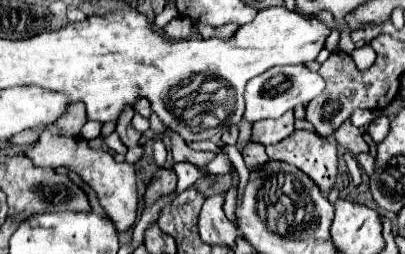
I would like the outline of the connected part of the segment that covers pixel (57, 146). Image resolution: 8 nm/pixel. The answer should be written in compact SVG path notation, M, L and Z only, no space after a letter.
M44 130L34 146L28 146L24 150L28 158L36 166L42 168L58 168L58 166L68 166L72 172L76 172L84 182L88 182L98 198L106 214L114 220L116 228L124 232L128 226L134 224L136 218L136 204L138 204L138 192L136 192L136 178L134 178L134 166L128 162L116 162L110 152L98 148L90 148L84 138L70 138L70 136L60 136L56 132Z

